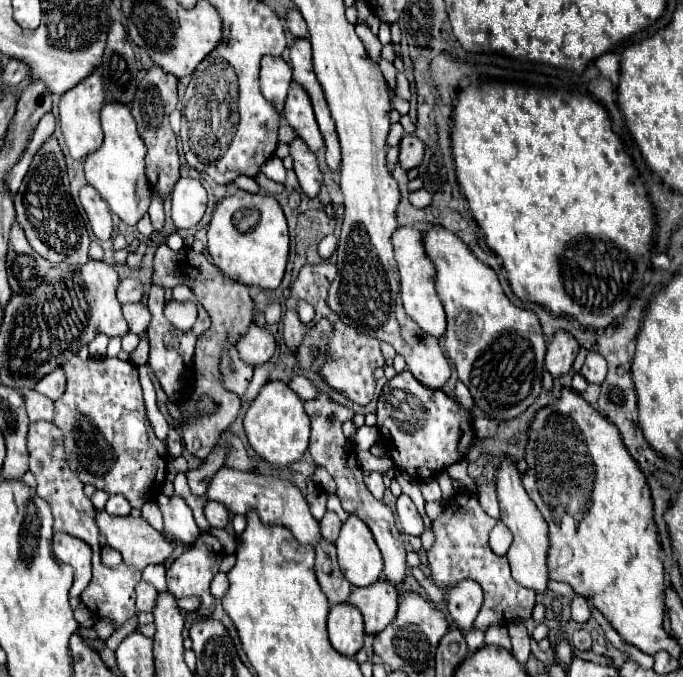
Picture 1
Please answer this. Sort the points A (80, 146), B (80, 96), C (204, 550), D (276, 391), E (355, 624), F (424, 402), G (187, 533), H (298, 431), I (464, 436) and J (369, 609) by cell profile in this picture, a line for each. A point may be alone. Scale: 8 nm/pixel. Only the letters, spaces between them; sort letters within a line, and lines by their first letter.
A B
C
D H
E
F I
G
J

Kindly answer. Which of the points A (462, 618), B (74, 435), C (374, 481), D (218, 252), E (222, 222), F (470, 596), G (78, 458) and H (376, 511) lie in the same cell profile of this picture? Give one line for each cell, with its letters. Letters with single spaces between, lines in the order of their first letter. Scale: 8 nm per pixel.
A F
B G
C
D E
H

